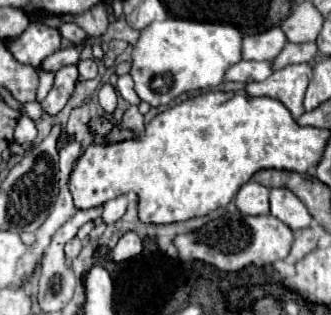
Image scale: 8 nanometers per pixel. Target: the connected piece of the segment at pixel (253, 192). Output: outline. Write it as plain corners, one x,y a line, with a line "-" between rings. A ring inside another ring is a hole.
249,181
237,191
235,205
245,215
267,215
269,213
269,189
255,181

